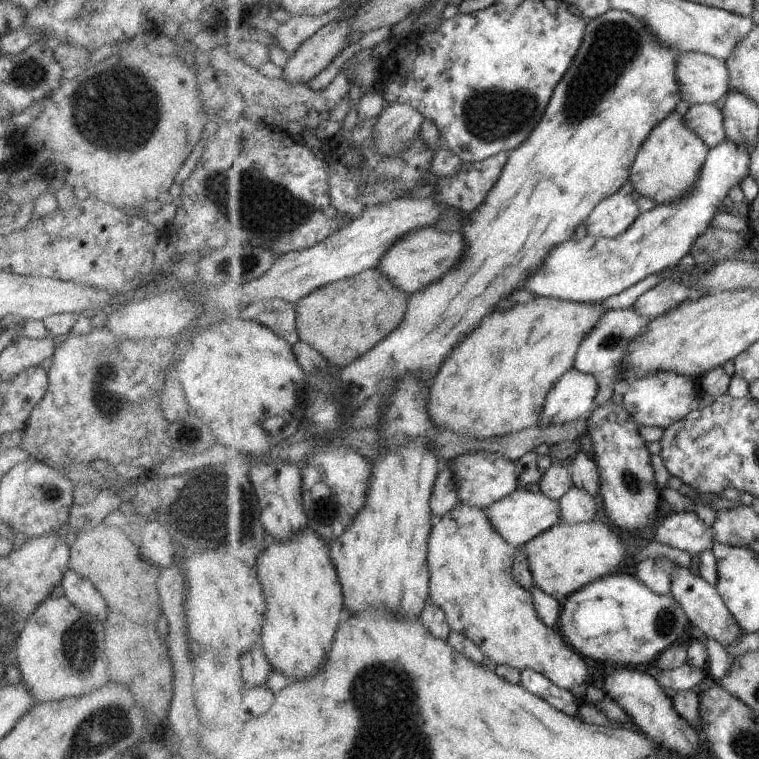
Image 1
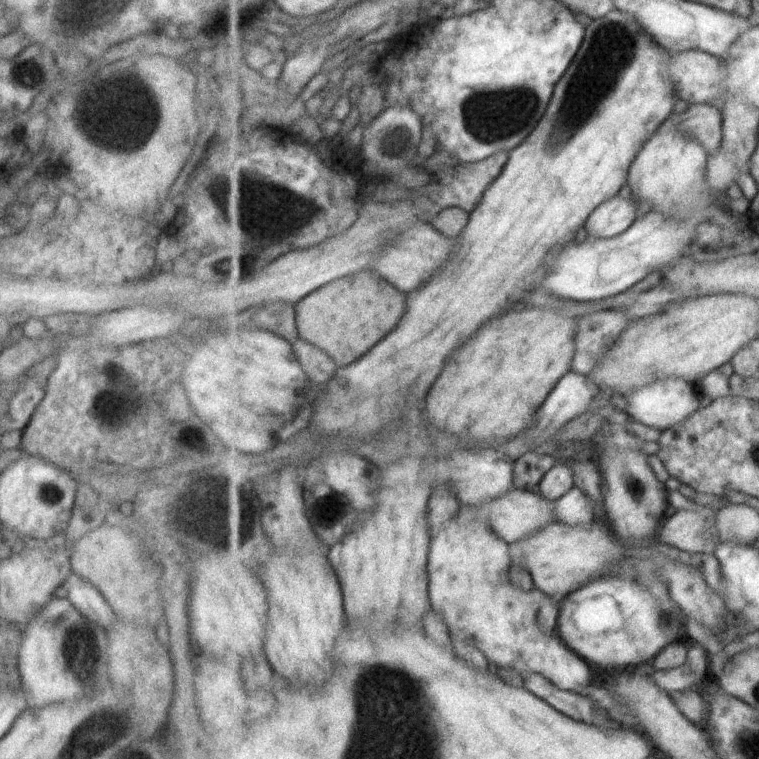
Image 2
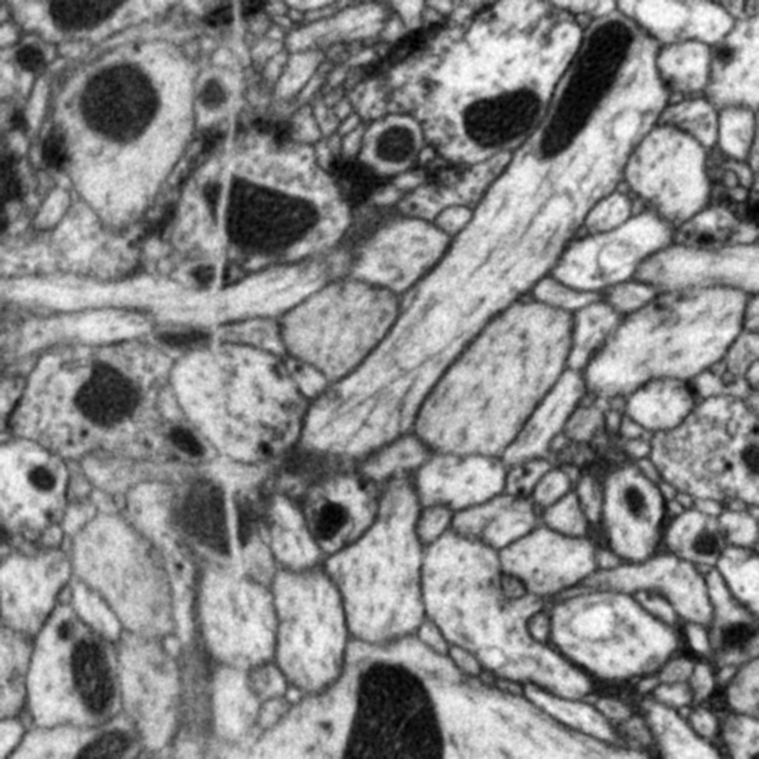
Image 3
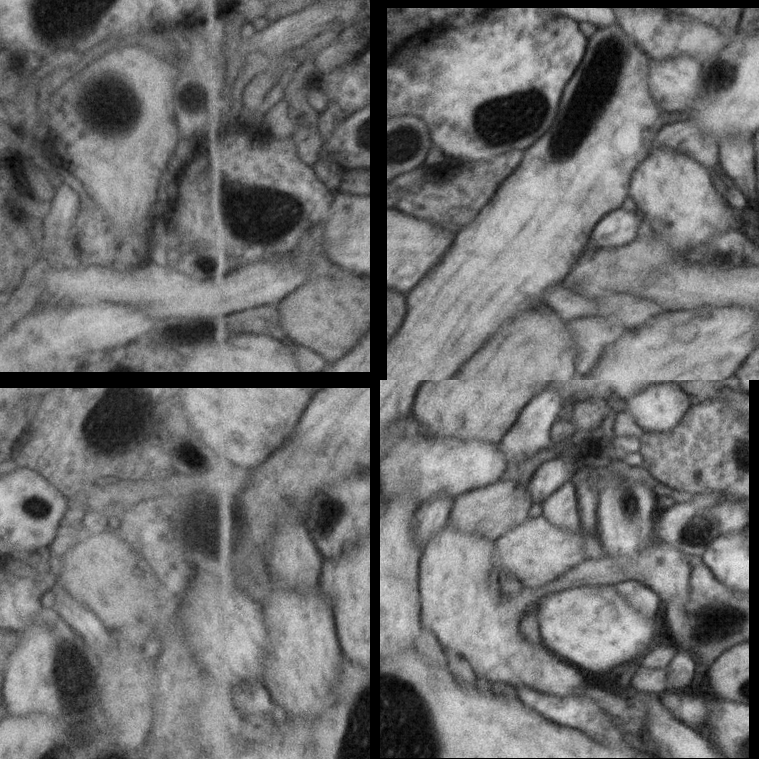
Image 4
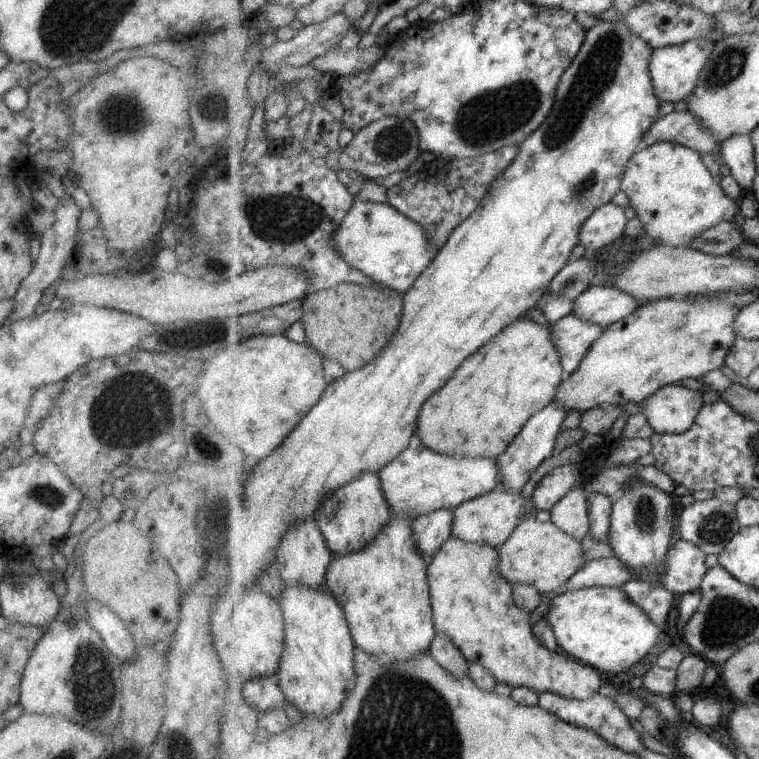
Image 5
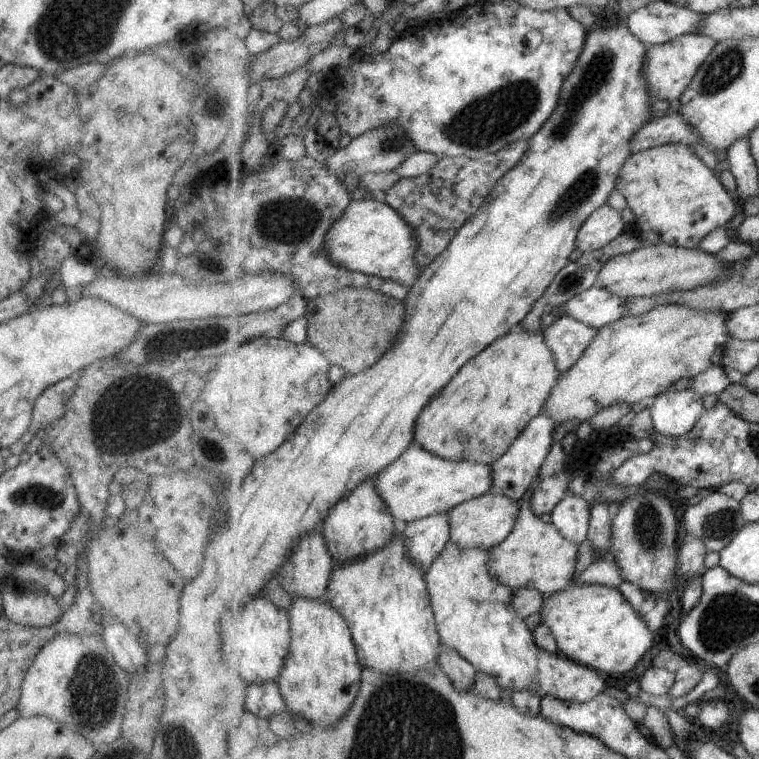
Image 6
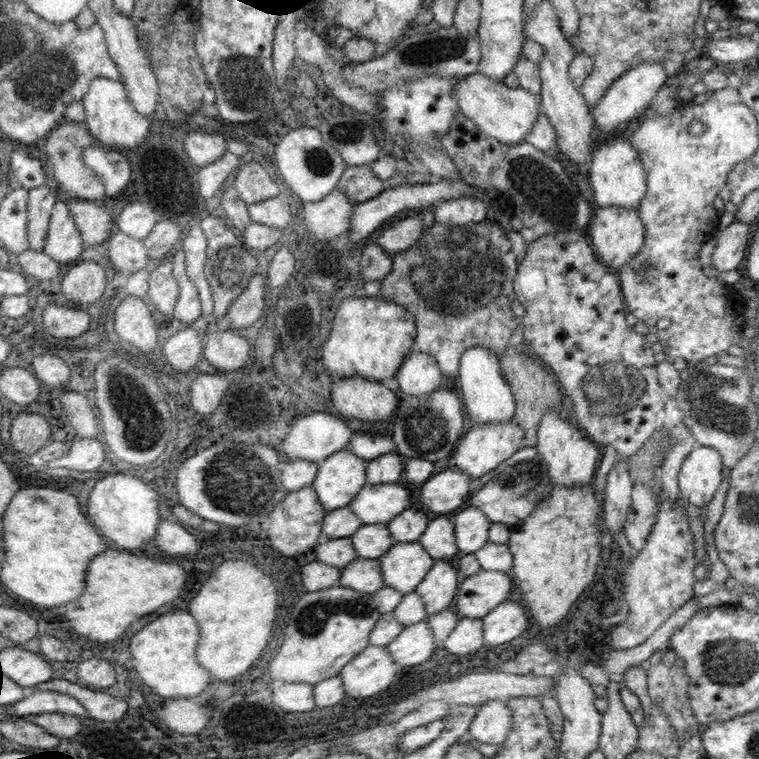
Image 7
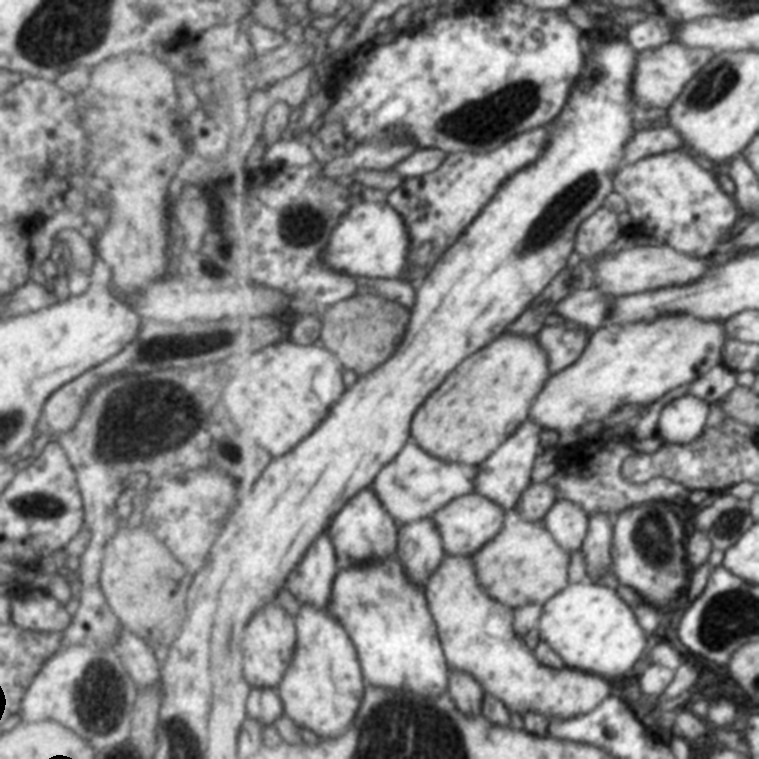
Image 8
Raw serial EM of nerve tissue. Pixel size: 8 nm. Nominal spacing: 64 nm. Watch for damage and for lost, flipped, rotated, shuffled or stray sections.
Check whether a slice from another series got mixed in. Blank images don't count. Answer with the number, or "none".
7

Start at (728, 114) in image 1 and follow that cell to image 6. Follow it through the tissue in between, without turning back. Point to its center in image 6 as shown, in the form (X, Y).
(743, 166)

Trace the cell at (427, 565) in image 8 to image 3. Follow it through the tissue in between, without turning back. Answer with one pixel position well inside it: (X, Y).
(435, 520)

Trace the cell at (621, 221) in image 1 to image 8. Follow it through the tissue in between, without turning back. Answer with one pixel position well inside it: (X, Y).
(600, 231)

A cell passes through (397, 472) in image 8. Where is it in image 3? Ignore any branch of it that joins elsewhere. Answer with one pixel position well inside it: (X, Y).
(463, 483)

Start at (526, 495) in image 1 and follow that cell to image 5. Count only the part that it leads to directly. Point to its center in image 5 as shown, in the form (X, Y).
(492, 519)

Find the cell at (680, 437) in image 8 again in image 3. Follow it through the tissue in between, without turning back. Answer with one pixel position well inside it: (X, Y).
(660, 404)

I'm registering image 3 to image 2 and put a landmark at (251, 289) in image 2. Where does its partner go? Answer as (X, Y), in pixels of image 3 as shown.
(234, 300)

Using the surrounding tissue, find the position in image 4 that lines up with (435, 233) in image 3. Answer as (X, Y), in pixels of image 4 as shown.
(441, 231)

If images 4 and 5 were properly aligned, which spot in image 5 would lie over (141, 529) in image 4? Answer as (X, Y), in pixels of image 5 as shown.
(154, 518)

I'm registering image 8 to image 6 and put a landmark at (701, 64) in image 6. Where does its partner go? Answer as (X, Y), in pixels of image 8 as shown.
(697, 73)

